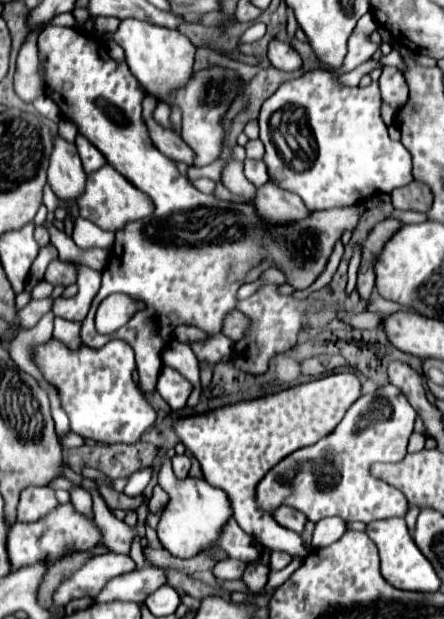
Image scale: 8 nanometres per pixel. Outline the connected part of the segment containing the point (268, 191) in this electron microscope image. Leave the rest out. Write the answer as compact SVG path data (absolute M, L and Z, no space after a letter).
M270 180L258 188L256 206L258 206L260 214L272 222L274 222L274 218L276 218L276 222L278 222L278 218L280 218L280 222L300 220L308 214L308 208L300 200L300 196L296 196L288 190L282 190L280 186L274 184L274 180Z

